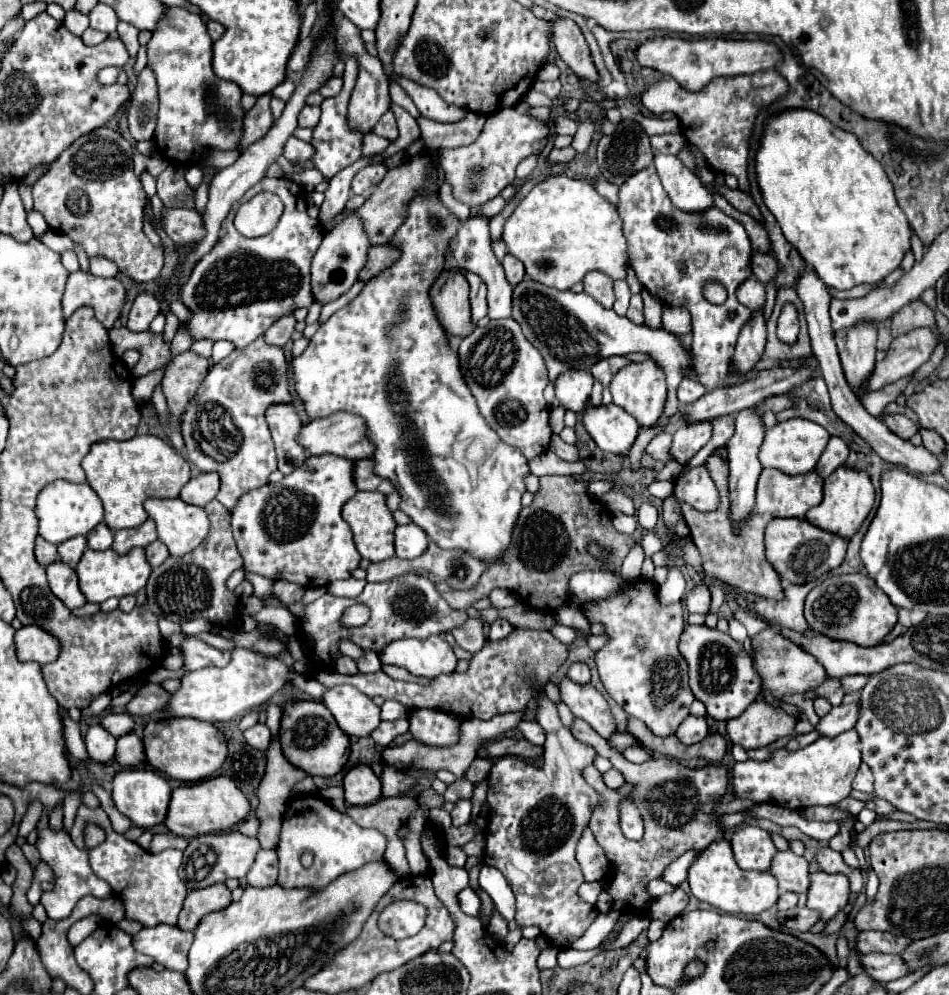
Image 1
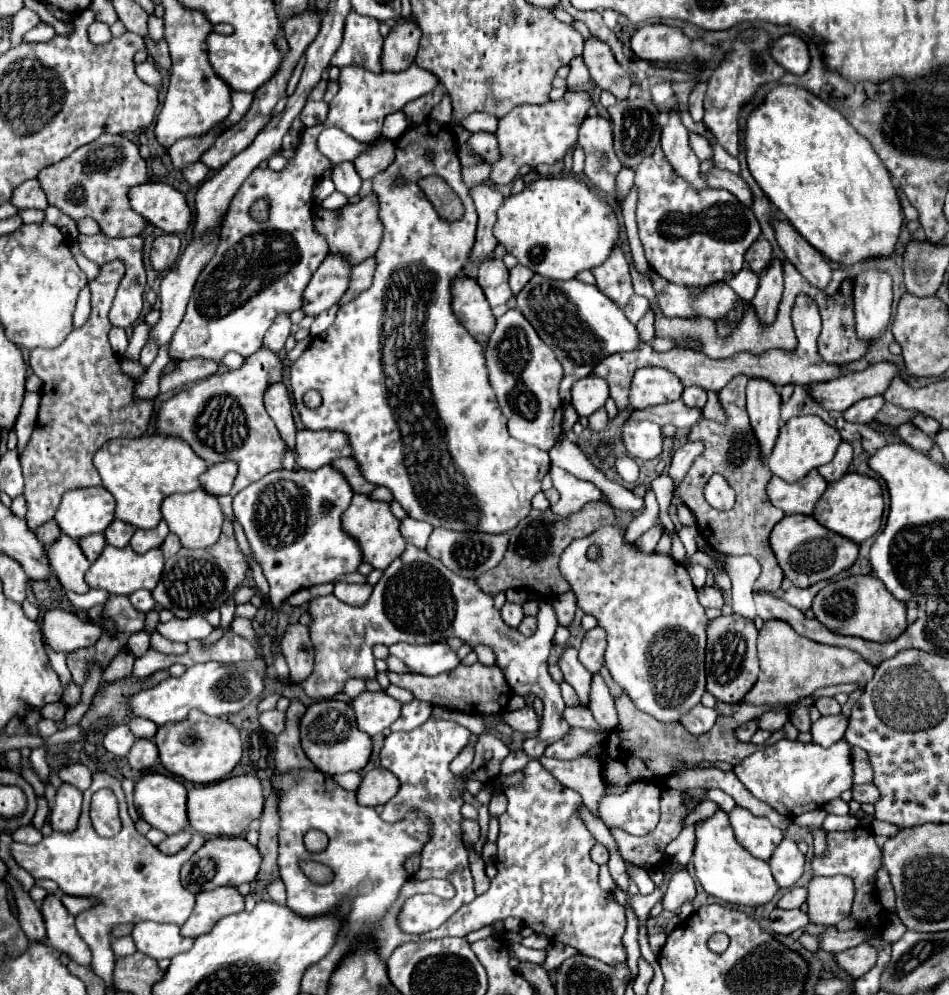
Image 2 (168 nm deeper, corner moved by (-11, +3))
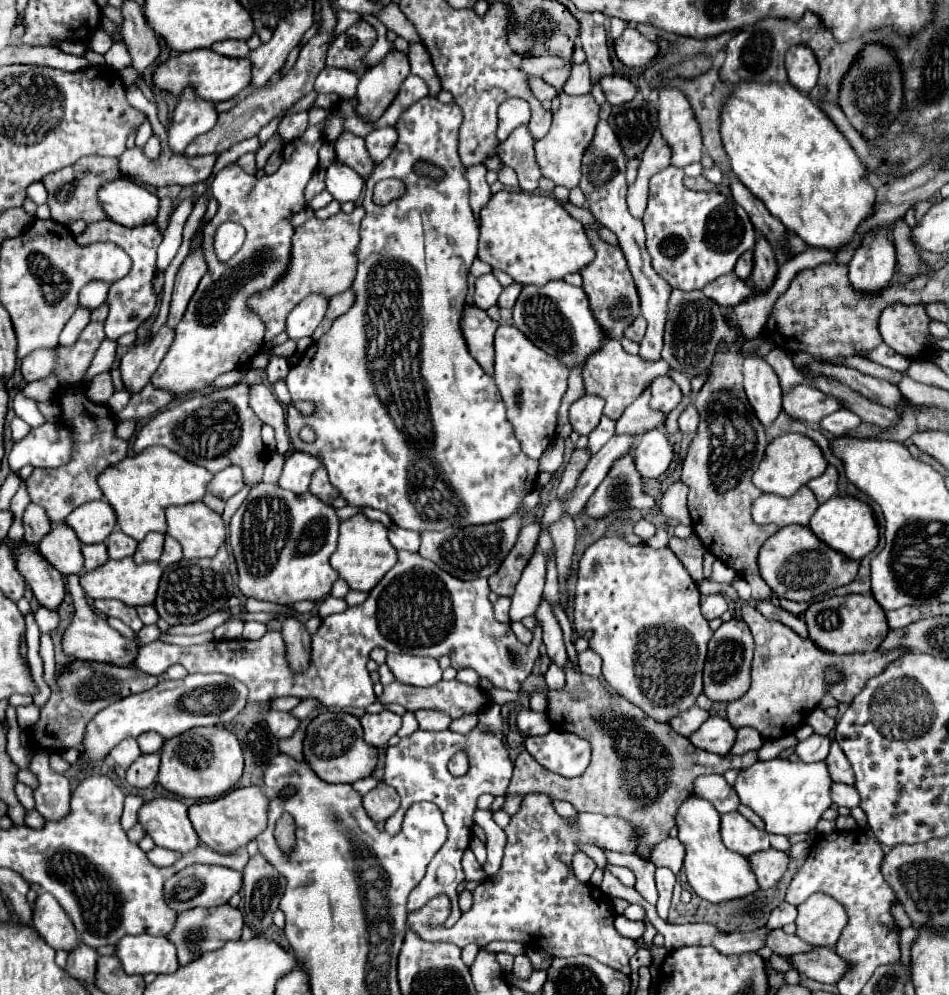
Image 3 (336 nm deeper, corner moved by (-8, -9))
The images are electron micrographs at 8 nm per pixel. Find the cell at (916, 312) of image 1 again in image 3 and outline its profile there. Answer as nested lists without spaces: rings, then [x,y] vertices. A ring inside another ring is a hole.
[[[887,305],[879,317],[879,331],[883,341],[899,355],[909,359],[929,361],[933,347],[929,343],[931,317],[925,305]]]

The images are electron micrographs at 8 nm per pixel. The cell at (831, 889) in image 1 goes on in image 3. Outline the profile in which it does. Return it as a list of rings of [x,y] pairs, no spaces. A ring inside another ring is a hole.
[[[813,893],[799,905],[795,923],[797,937],[817,947],[831,947],[837,943],[841,929],[847,925],[847,913],[837,899],[825,893]]]

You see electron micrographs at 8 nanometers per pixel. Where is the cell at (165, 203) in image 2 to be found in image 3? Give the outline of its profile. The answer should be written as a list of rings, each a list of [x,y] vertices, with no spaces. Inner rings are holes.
[[[129,179],[111,181],[101,187],[101,205],[105,213],[123,227],[155,225],[159,215],[159,197],[147,187],[137,185]]]

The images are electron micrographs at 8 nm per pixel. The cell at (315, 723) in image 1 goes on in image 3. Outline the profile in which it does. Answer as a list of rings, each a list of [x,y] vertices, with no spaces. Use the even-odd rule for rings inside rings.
[[[325,711],[307,725],[303,753],[307,765],[325,783],[355,783],[369,777],[377,765],[377,749],[363,741],[363,729],[359,725],[359,719],[349,713],[337,711]]]

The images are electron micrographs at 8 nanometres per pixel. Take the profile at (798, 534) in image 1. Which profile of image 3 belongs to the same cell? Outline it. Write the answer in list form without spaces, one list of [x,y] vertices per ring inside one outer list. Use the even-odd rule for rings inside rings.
[[[789,525],[779,529],[759,551],[761,577],[775,595],[791,601],[811,601],[821,593],[829,593],[841,585],[847,585],[857,575],[857,569],[857,561],[833,551],[817,535],[813,535],[809,527],[803,525]]]

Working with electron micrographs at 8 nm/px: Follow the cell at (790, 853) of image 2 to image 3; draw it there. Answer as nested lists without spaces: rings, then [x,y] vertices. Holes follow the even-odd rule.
[[[769,849],[765,853],[755,853],[755,857],[749,859],[753,865],[753,873],[757,873],[757,881],[761,885],[761,889],[771,889],[775,887],[787,867],[789,867],[789,855],[785,851],[777,851],[777,849]]]

